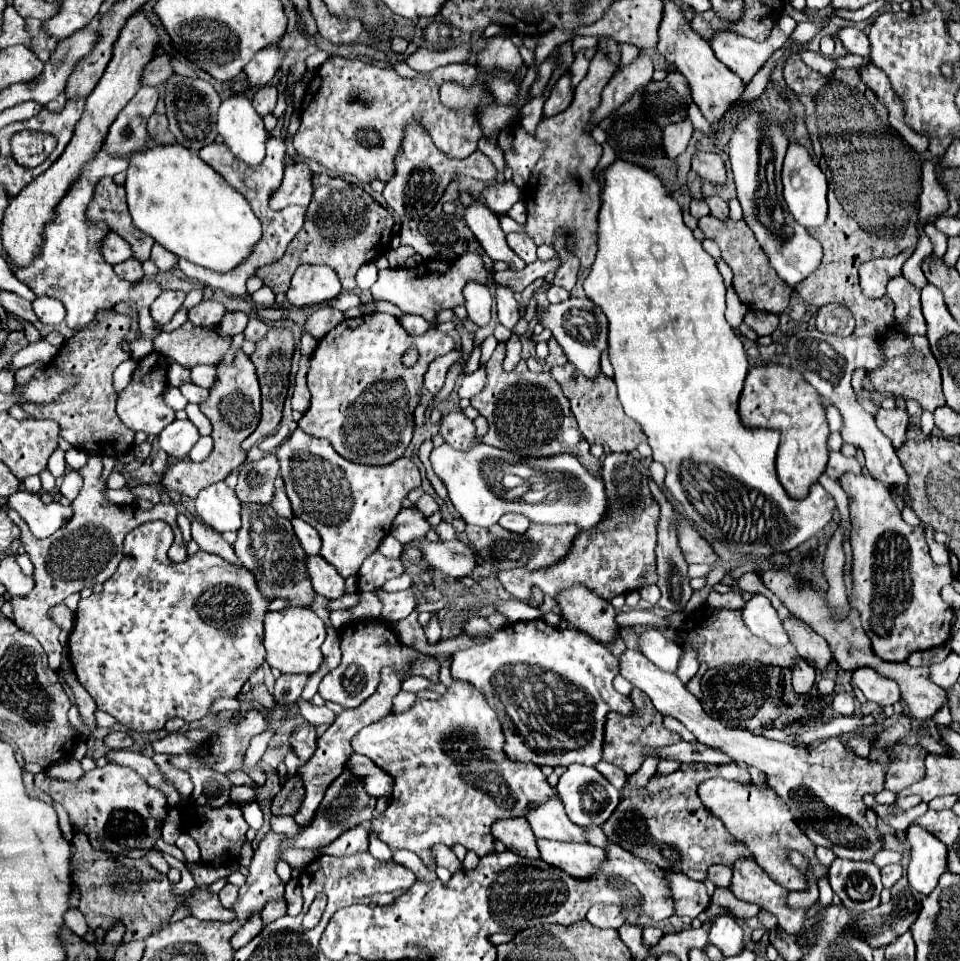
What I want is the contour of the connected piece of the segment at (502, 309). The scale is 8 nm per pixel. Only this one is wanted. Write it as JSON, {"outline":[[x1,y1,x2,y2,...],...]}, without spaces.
{"outline":[[496,286,496,310,498,310,500,324,506,326,508,330,514,330,516,322,520,320,520,314,518,314,518,302,514,300,512,290,504,286]]}

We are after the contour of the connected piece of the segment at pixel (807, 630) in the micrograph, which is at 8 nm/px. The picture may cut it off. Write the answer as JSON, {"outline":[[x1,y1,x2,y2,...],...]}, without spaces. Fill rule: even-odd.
{"outline":[[792,618,784,622,784,628,790,636,790,642,796,646,798,654,816,670,826,670,830,660,832,660,832,650,828,646,828,642,818,636,806,622]]}

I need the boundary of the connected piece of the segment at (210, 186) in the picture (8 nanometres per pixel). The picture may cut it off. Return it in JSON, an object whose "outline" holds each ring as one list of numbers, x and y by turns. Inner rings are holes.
{"outline":[[180,144,152,146,142,154,134,154,130,158,130,168,124,188,128,194,128,206,134,226,144,234,152,236,160,246,164,246,178,258,184,258,202,268,220,274,230,272,252,254,254,246,262,238,260,220,248,206,246,198,240,192,236,192,212,166,200,160,198,154,192,154,188,148]]}

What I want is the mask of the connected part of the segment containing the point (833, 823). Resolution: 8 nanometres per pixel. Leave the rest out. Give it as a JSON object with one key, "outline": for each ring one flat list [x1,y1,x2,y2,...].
{"outline":[[626,650,620,656,620,674,636,688,646,692,662,716,674,716,680,720,698,742,724,748,724,754,728,754,732,760,746,762,762,770,768,776,774,792,788,804,798,826,802,826,804,834,816,846,832,848,838,858,862,862,872,862,874,854,882,850,884,836,878,828,870,828,866,822,866,804,862,798,864,794,878,794,884,790,884,764,870,762,868,758,862,758,854,752,846,752,838,738,828,738,820,742,818,748,798,750,740,728,730,728,710,718,704,712,700,700,686,690,676,674,658,670,638,650]]}

